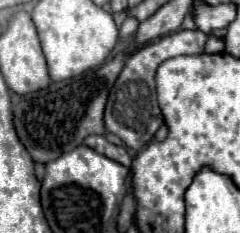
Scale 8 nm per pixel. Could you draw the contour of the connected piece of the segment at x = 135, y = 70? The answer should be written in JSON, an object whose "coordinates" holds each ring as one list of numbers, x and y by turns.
{"coordinates":[[182,30,170,36,164,36,160,40,154,40,152,44,136,50,124,64,124,70,120,72,108,104,106,104,106,112,104,112,104,124,106,130,116,134,128,148,140,150,144,148,156,134,156,130,164,124,162,112,158,108,156,102,156,86,154,86,154,74,158,70,158,66,174,56,182,56,182,54,204,54,204,46,206,46,208,36,200,30]]}

